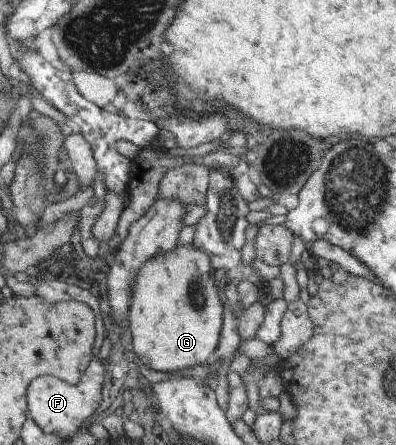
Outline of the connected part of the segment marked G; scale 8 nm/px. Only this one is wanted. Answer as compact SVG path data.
M192 243L157 254L140 267L128 316L135 354L160 372L178 372L194 364L211 362L224 324L211 256Z

